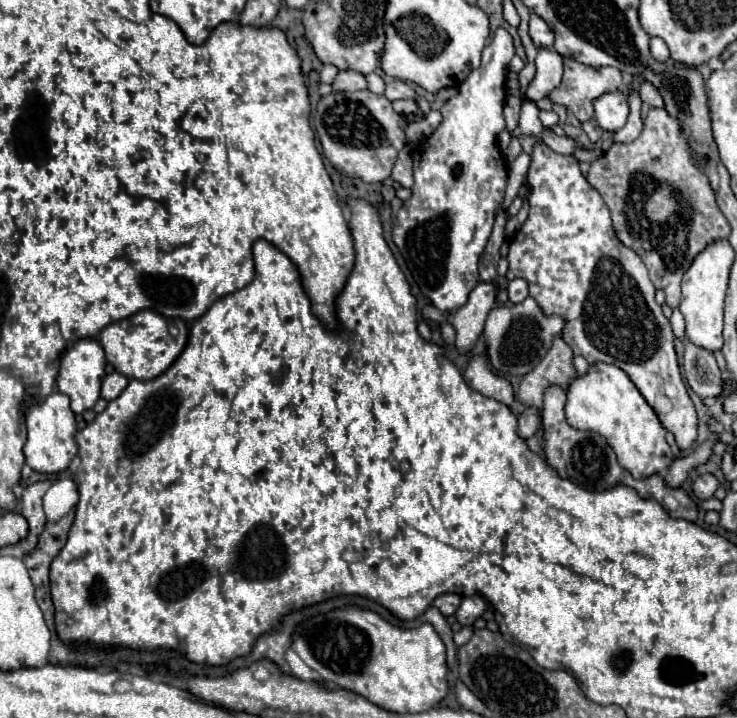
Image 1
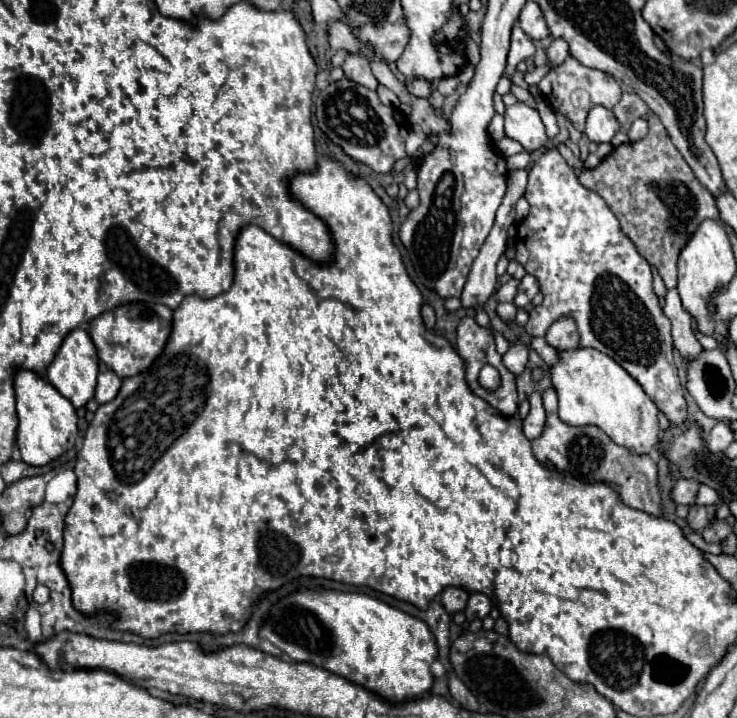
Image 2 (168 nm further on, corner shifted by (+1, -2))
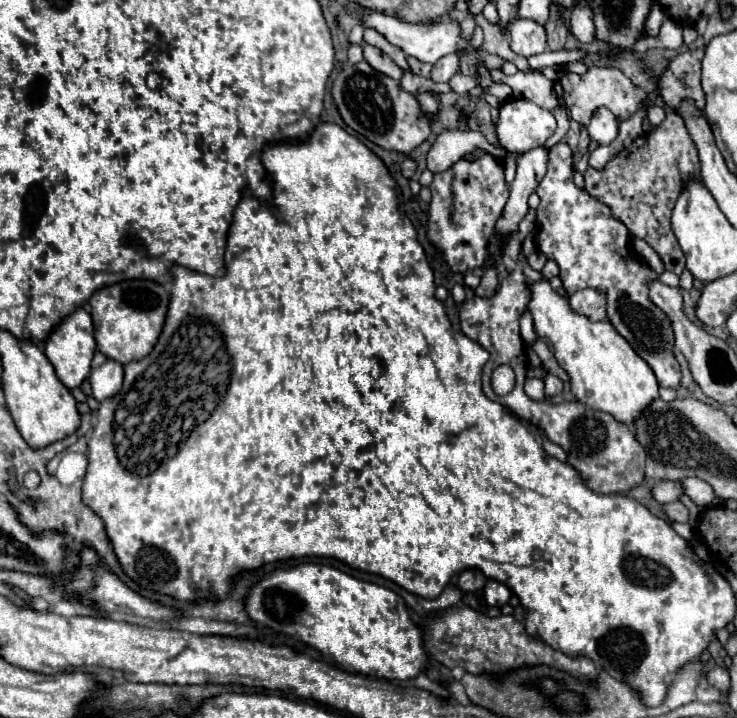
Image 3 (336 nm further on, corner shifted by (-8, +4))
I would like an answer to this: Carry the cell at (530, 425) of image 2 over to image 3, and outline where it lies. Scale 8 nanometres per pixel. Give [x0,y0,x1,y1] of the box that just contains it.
[544,376,562,398]

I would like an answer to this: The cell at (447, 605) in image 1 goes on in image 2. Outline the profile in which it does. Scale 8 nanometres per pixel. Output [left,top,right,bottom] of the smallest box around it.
[441,588,469,614]

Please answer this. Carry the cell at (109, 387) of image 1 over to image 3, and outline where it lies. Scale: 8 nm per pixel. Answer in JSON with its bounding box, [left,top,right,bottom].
[90,360,124,402]

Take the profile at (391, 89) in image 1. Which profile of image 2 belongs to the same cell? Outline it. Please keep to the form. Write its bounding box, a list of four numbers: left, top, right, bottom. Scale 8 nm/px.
[405,78,431,98]

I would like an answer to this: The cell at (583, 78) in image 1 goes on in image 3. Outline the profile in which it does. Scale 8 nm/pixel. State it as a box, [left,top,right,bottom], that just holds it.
[560,66,646,126]

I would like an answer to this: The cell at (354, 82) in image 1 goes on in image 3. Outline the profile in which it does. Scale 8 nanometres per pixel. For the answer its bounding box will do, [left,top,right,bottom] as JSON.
[364,44,404,80]

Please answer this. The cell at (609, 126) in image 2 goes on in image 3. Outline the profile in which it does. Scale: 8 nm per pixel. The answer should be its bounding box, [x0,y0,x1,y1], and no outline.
[586,108,618,144]

